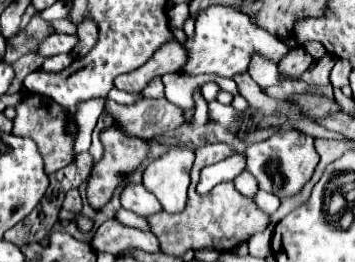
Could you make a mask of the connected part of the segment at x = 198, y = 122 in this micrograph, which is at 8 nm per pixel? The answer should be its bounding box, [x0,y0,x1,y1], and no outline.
[189,88,208,129]

